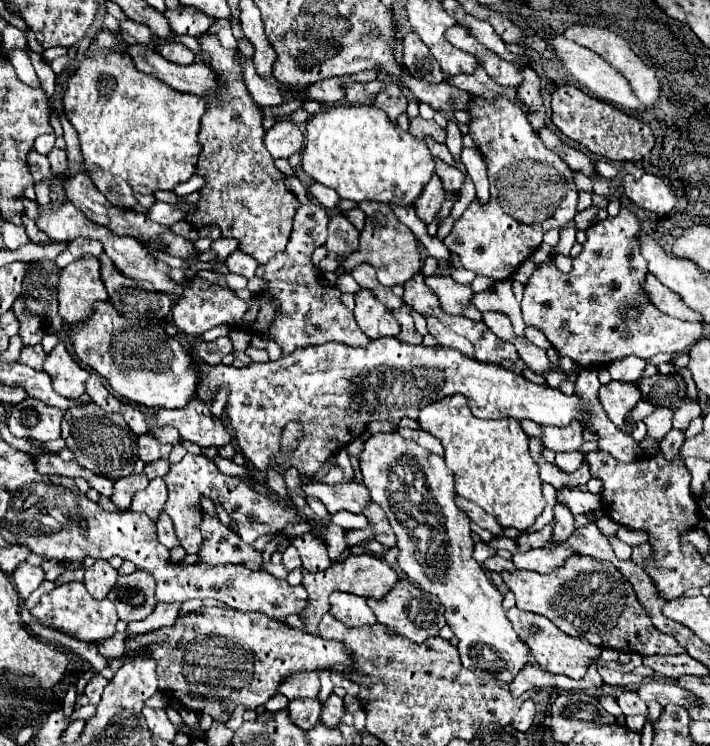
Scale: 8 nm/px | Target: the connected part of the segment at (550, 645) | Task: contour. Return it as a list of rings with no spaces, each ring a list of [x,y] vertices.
[[[510,608],[508,610],[508,620],[514,624],[514,630],[518,632],[518,636],[528,644],[532,656],[536,658],[536,662],[554,674],[566,674],[570,678],[584,678],[588,666],[592,664],[592,660],[596,660],[602,654],[600,646],[594,646],[582,638],[572,638],[568,634],[564,634],[562,630],[558,630],[558,626],[554,626],[546,616],[538,616],[534,612],[522,612],[518,608]]]

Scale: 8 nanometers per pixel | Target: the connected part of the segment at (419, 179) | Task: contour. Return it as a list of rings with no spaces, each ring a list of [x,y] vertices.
[[[334,104],[306,124],[302,168],[316,182],[352,202],[384,202],[410,206],[434,174],[434,156],[424,140],[412,138],[374,106]]]

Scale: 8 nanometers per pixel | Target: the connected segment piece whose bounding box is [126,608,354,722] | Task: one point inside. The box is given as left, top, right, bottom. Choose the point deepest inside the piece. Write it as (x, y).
(229, 658)

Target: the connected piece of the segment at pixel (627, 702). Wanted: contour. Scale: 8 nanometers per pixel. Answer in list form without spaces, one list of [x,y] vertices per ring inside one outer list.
[[[622,692],[616,696],[616,702],[620,704],[620,708],[626,716],[628,714],[640,714],[644,718],[648,716],[648,706],[636,692]]]

